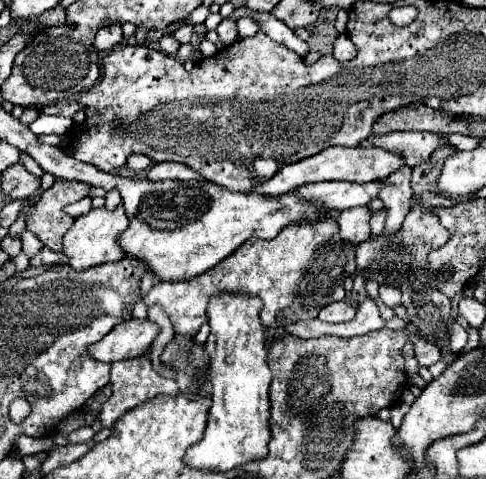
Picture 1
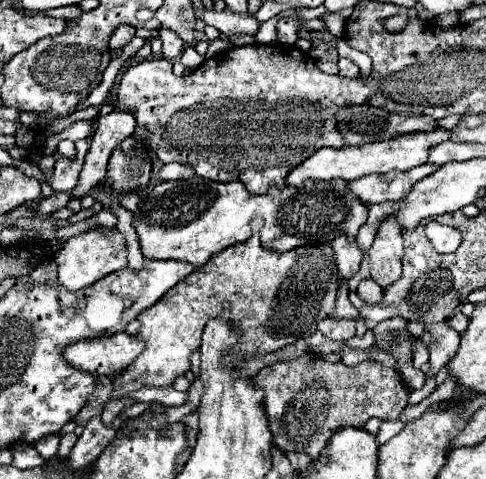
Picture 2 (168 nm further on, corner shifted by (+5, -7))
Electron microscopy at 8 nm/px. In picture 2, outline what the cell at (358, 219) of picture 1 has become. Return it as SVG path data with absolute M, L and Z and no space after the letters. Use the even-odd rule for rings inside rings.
M341 233L339 237L335 237L331 241L335 255L337 255L337 269L341 271L343 279L349 279L351 275L355 275L359 271L363 253L359 249L359 245L355 241L349 241L345 233Z

